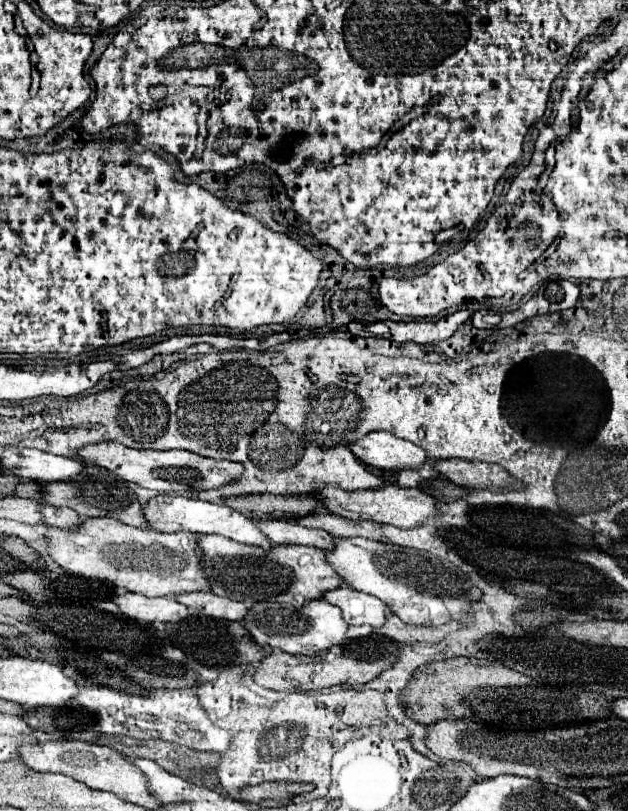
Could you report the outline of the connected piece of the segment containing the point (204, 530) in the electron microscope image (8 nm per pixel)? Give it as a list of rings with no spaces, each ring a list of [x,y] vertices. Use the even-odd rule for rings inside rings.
[[[158,494],[156,498],[150,498],[142,506],[142,516],[146,518],[148,526],[156,532],[194,532],[194,534],[220,534],[226,538],[232,538],[242,544],[254,544],[262,548],[270,548],[270,540],[254,526],[254,520],[246,518],[244,514],[222,506],[222,504],[212,504],[212,502],[202,502],[202,500],[192,500],[186,496],[168,496],[168,494]]]

